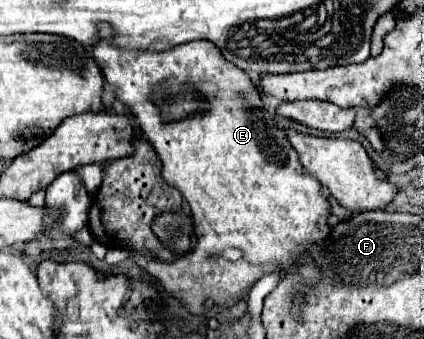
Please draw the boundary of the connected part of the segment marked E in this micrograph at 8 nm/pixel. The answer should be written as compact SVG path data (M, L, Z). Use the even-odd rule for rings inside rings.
M98 23L98 41L92 45L92 53L106 81L114 87L116 99L130 109L138 127L158 153L158 159L162 161L162 179L178 189L192 209L196 231L200 231L196 249L188 257L172 263L154 261L146 265L146 271L158 277L174 297L182 299L188 311L196 313L198 303L204 303L206 299L214 299L218 305L234 305L242 291L254 285L264 273L270 273L280 265L284 265L286 271L290 265L298 263L312 243L326 239L330 233L330 211L326 197L320 193L320 183L304 173L298 153L288 143L284 131L270 119L270 111L264 107L248 73L226 61L212 41L188 41L166 51L122 49L114 45L114 31L110 25ZM188 87L198 93L202 111L178 121L164 121L162 109L152 101L152 95L168 89L170 95L166 95L166 99L172 99L182 95Z

